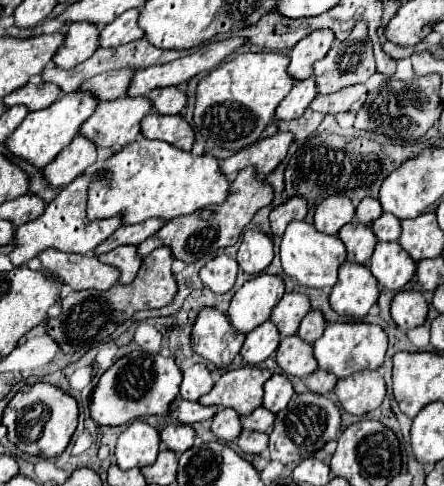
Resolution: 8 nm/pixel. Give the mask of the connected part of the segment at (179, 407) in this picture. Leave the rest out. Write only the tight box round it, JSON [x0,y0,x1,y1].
[172,399,218,425]

